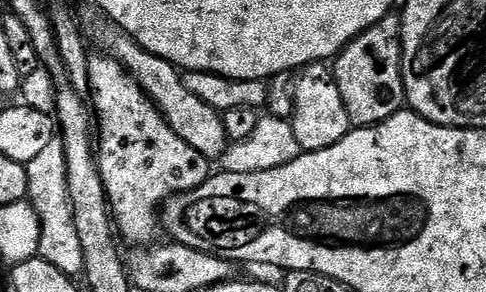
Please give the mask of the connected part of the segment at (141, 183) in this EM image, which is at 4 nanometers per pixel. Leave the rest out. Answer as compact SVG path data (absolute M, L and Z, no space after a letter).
M108 53L100 54L94 54L89 60L87 92L95 112L95 127L99 132L99 142L95 147L97 169L101 172L105 196L109 199L116 234L124 242L126 239L133 243L129 245L153 245L158 242L157 225L159 227L159 212L163 205L174 195L194 191L199 185L206 183L211 174L211 160L203 157L203 153L195 153L195 149L191 149L191 145L187 145L187 141L183 141L183 137L179 137L179 133L175 133L175 129L167 125L157 106L149 100L144 89L133 80L129 70L118 59Z

